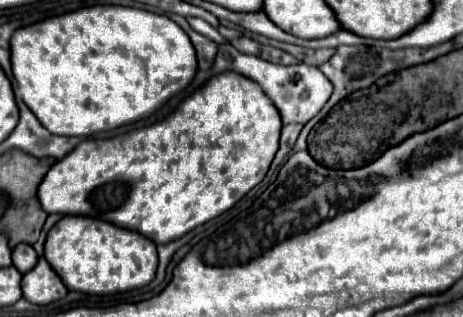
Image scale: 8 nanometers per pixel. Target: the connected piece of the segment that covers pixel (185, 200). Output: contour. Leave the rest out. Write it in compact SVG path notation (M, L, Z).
M222 73L186 97L178 109L160 123L106 141L80 143L48 169L38 187L38 199L48 215L96 217L116 227L136 231L156 245L170 243L234 207L264 179L278 151L280 129L278 109L274 109L272 101L254 81L236 73Z

